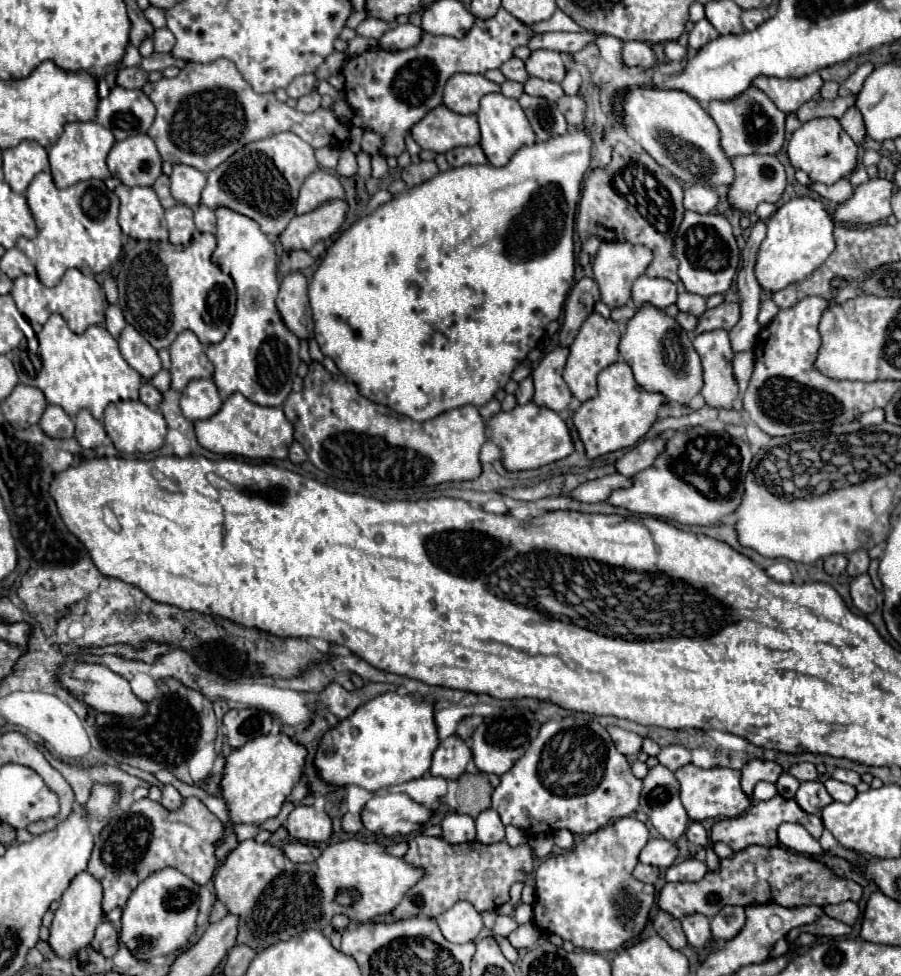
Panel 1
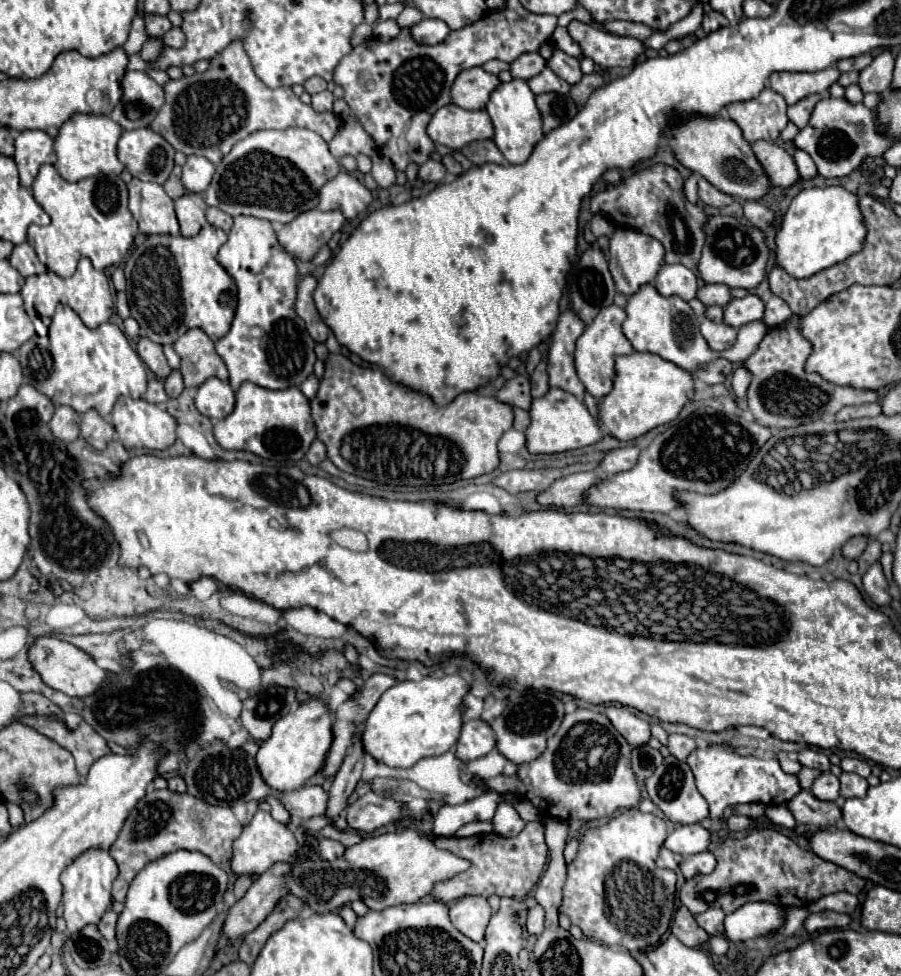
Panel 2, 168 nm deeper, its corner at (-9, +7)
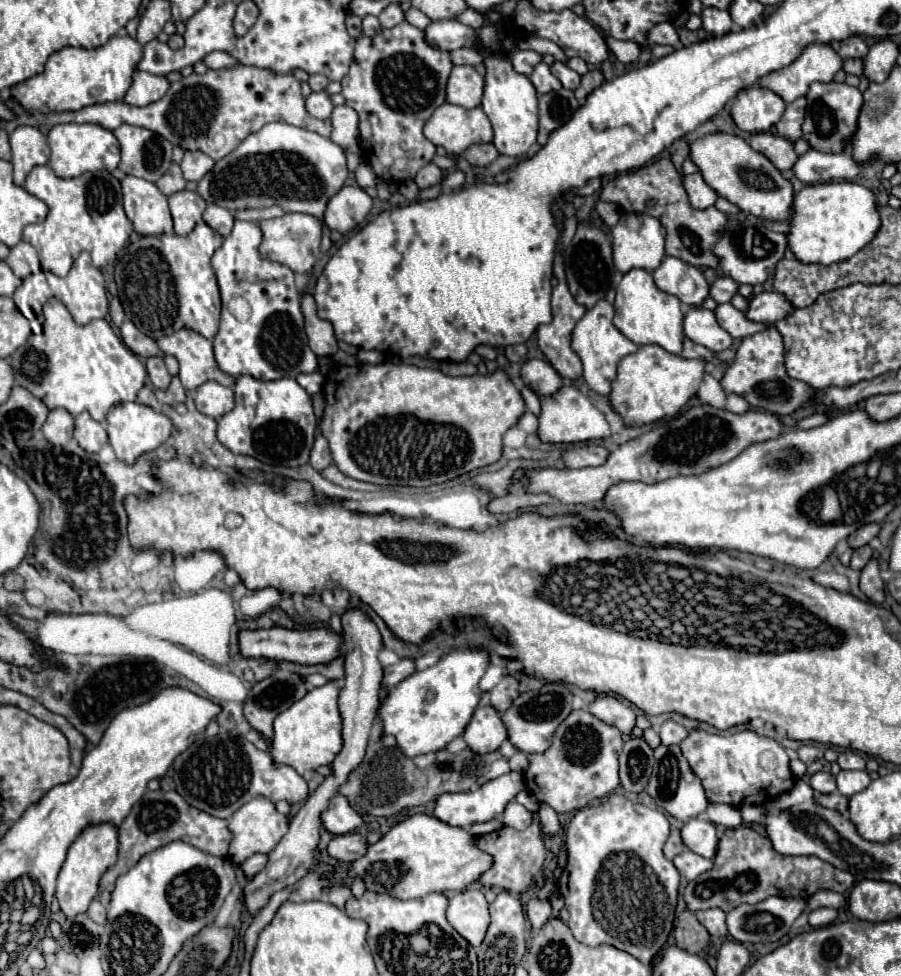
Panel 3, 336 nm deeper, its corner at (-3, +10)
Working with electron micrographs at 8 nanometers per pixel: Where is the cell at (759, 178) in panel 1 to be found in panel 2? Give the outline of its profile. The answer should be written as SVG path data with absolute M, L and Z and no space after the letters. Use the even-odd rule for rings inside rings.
M757 140L751 144L751 148L757 160L761 162L761 166L765 168L765 172L769 174L773 186L791 186L793 182L799 180L793 156L787 150L783 150L779 144Z

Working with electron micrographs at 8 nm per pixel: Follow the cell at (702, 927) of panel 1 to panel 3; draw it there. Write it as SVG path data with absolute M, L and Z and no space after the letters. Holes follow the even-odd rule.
M705 909L705 911L697 911L695 913L699 923L711 933L711 937L725 937L727 929L725 929L725 911L715 909Z

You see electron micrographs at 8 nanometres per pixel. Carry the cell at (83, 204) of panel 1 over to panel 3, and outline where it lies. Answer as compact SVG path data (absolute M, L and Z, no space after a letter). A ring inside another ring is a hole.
M39 165L27 175L23 187L49 207L49 215L43 223L45 229L37 223L27 225L23 231L23 239L35 249L41 249L38 255L42 270L65 277L73 259L81 251L89 251L95 267L103 267L114 263L119 249L121 251L126 247L125 243L128 244L133 225L123 211L121 185L109 171L85 173L79 179L61 179L47 165Z

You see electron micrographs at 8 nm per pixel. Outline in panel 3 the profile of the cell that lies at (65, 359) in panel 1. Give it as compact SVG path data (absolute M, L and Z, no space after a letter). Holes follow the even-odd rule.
M51 299L43 305L43 335L33 335L25 345L21 345L17 355L37 355L45 353L41 361L13 361L17 385L29 389L39 397L49 409L67 409L73 417L81 411L89 411L95 421L103 421L107 411L121 401L135 401L137 391L145 385L145 365L143 361L125 347L121 337L113 331L111 323L105 319L91 321L89 325L77 325L67 311L67 307Z

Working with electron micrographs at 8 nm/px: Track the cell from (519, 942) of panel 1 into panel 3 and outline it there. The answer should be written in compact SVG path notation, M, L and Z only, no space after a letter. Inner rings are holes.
M531 899L527 903L527 919L531 921L533 929L541 929L549 917L551 917L551 905L549 903L543 903L537 899Z

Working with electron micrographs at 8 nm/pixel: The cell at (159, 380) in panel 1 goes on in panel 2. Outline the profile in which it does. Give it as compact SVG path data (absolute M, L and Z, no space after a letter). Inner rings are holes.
M173 370L169 374L169 378L165 380L165 392L169 398L177 398L181 392L183 392L183 378L181 378L181 372L179 370Z

